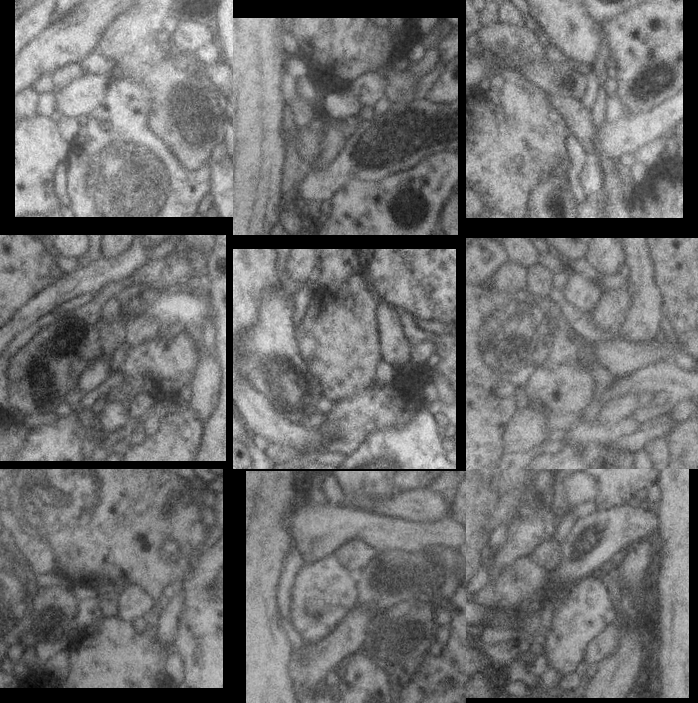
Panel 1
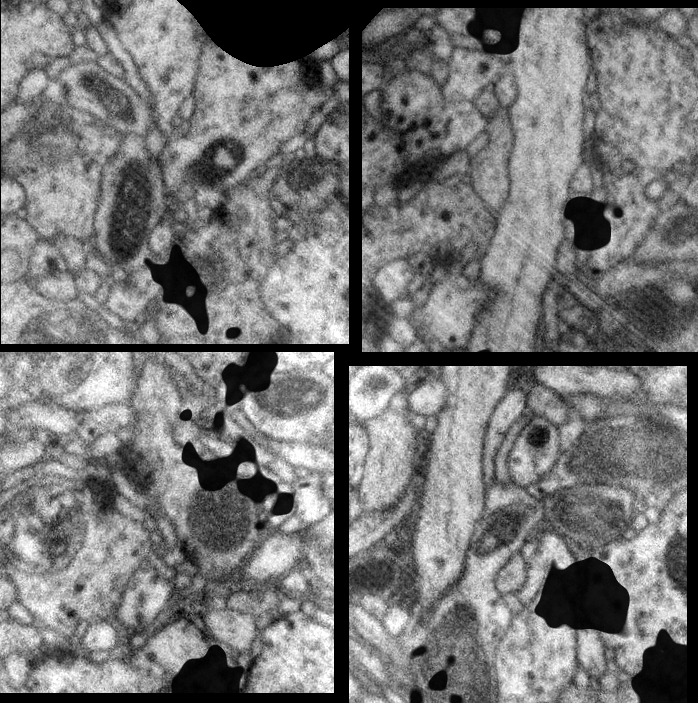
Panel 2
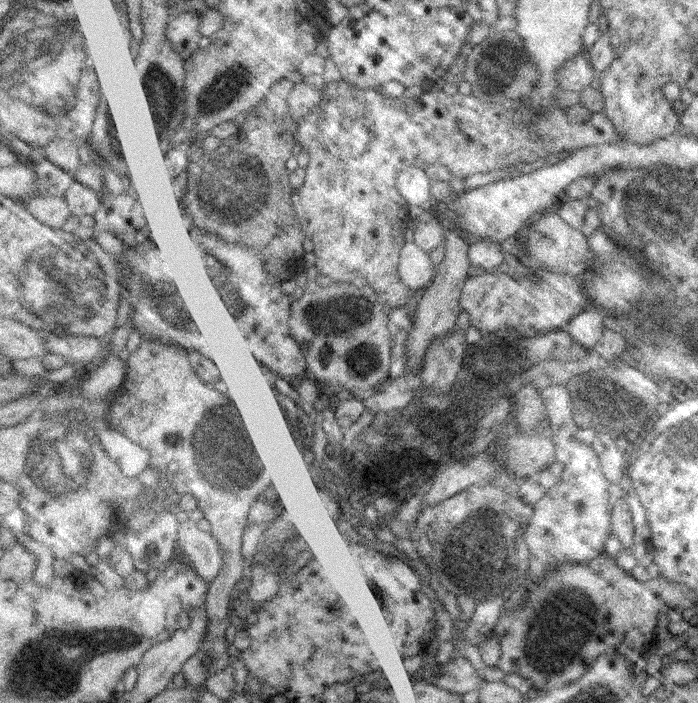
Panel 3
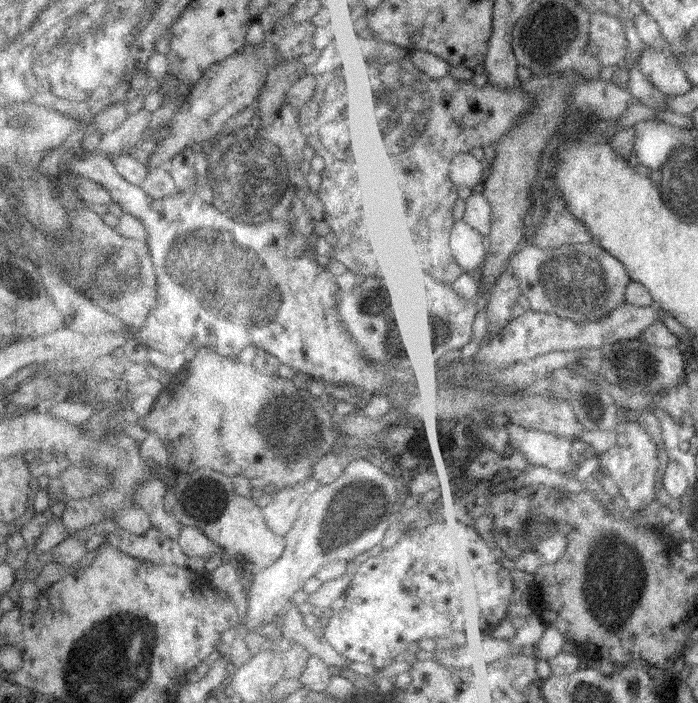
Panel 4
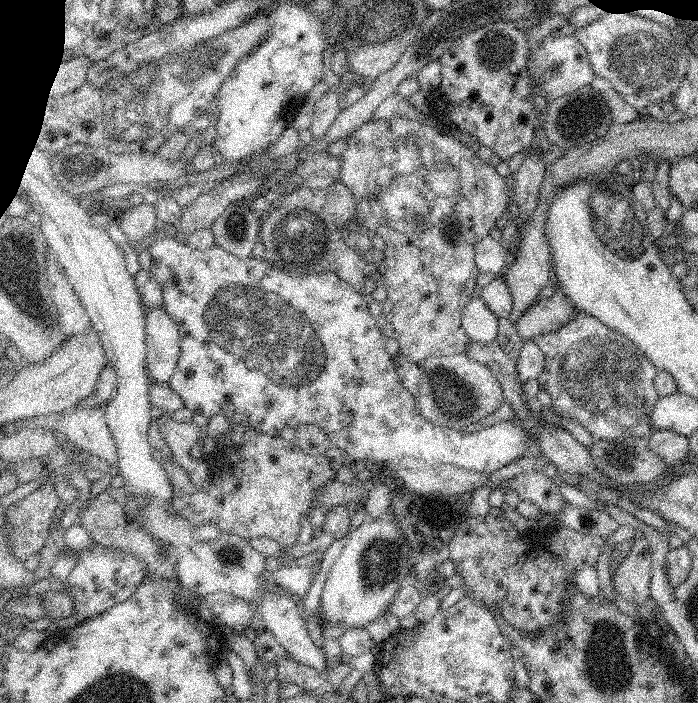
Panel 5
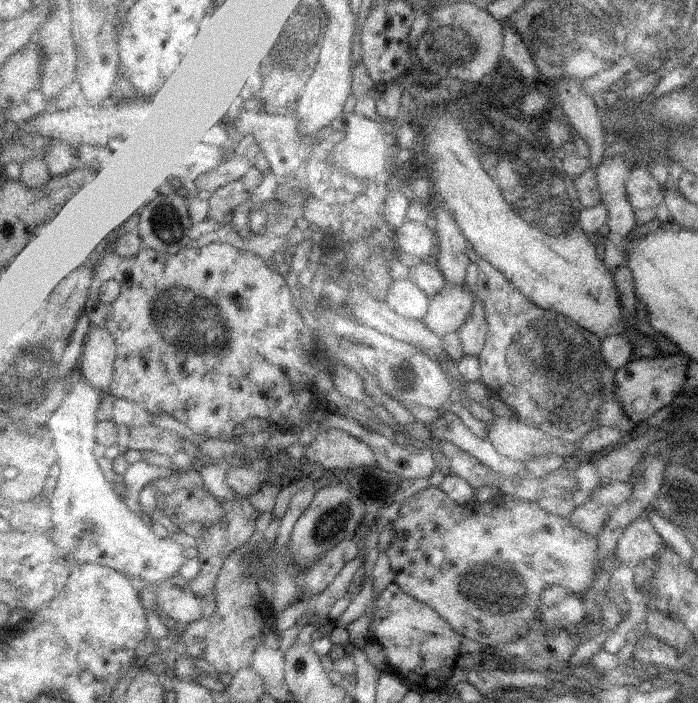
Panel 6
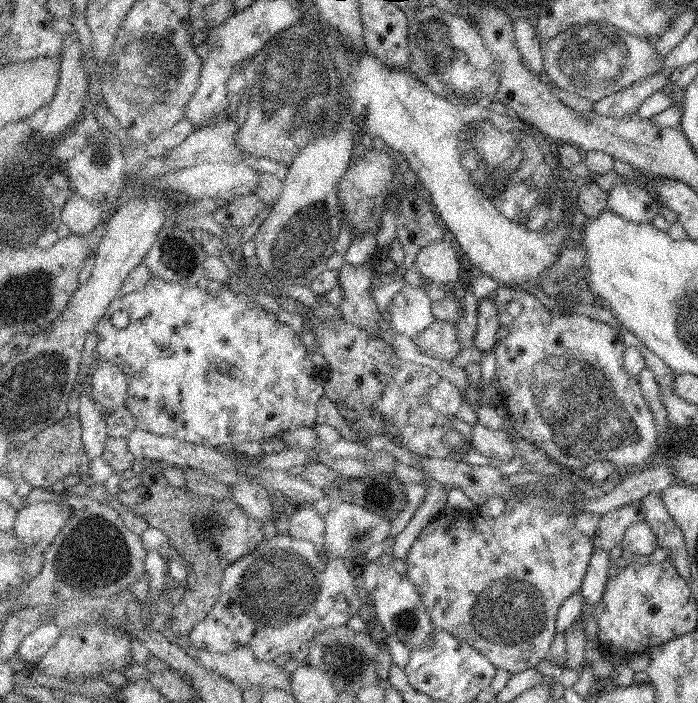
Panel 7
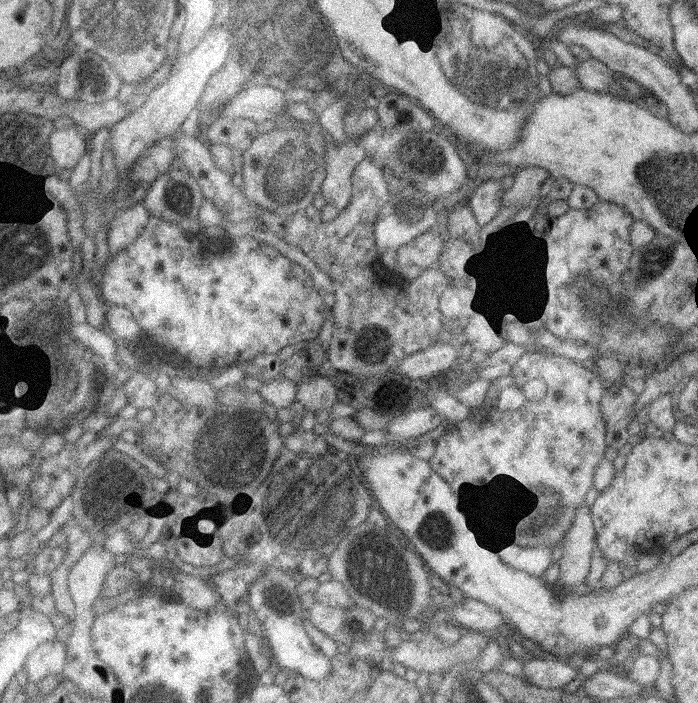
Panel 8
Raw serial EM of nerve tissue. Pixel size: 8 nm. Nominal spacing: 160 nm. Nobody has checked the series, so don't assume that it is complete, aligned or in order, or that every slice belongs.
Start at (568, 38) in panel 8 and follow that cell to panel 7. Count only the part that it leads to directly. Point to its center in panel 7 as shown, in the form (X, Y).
(695, 216)

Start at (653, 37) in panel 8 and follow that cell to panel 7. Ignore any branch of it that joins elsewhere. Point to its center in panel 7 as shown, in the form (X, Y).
(593, 60)

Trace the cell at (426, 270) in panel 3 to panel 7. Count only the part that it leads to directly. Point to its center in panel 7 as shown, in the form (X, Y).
(414, 309)

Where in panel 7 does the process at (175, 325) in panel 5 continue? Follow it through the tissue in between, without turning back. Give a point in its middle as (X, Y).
(110, 383)

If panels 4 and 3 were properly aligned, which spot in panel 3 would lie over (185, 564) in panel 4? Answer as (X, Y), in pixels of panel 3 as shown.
(126, 580)

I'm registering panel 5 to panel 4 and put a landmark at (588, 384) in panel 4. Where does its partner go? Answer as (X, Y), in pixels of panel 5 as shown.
(591, 475)

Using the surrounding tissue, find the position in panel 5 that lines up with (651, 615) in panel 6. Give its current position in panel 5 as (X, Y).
(696, 623)

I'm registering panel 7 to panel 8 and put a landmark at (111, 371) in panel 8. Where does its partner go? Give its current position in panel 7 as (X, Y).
(102, 433)

